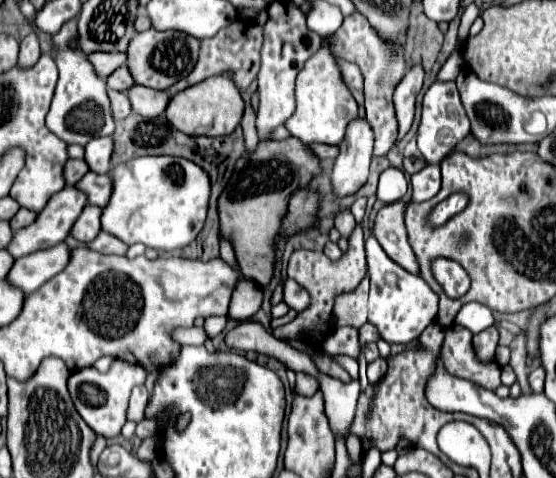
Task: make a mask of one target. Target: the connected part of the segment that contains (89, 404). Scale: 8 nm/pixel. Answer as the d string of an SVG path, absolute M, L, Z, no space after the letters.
M117 359L107 373L99 373L95 367L73 373L67 381L67 387L69 387L71 399L75 403L75 409L79 411L83 421L93 431L97 431L99 435L109 439L109 437L117 437L121 433L121 427L125 425L125 411L127 411L131 389L135 385L143 385L145 379L147 379L147 373L139 365L129 365L127 361Z

